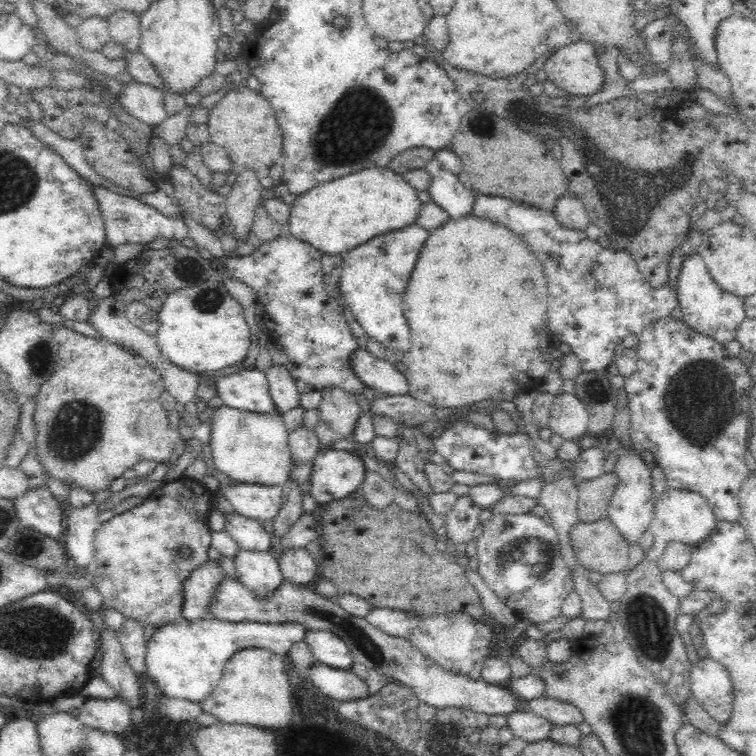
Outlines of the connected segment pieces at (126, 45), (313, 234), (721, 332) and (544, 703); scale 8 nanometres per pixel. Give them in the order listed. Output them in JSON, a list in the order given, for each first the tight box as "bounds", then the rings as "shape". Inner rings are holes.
[{"bounds":[107,10,140,52],"shape":[[[124,10],[108,16],[107,19],[111,39],[129,52],[139,50],[140,24],[139,16],[132,12],[124,12]]]},{"bounds":[288,166,423,254],"shape":[[[388,166],[365,168],[296,195],[288,220],[288,233],[323,253],[344,254],[375,236],[415,224],[423,205],[417,193],[403,175],[394,173]]]},{"bounds":[677,251,747,344],"shape":[[[694,251],[681,264],[677,276],[677,295],[682,310],[683,321],[696,332],[713,338],[720,344],[735,340],[736,329],[747,317],[744,310],[744,301],[735,294],[726,292],[708,272],[703,258]]]},{"bounds":[521,694,584,725],"shape":[[[545,694],[529,701],[522,701],[521,703],[521,709],[531,711],[534,715],[541,716],[554,725],[578,725],[584,721],[582,713],[580,713],[576,706],[550,698]]]}]

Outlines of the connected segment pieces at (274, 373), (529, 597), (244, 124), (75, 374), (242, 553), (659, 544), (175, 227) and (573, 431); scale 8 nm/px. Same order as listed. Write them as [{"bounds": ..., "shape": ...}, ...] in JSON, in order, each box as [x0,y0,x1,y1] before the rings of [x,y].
[{"bounds":[265,364,300,414],"shape":[[[273,364],[265,370],[268,379],[269,393],[276,412],[284,414],[288,410],[300,407],[300,395],[294,377],[285,366]]]},{"bounds":[476,512,574,625],"shape":[[[494,512],[482,523],[483,533],[476,539],[477,574],[510,610],[536,625],[562,617],[562,602],[574,591],[572,575],[564,563],[555,528],[545,518],[526,512]]]},{"bounds":[206,81,282,174],"shape":[[[244,81],[242,86],[228,90],[209,110],[206,125],[212,142],[227,150],[234,167],[263,174],[282,157],[282,130],[276,120],[274,110],[264,95],[250,90]]]},{"bounds":[32,324,185,493],"shape":[[[61,324],[54,325],[53,335],[59,344],[57,366],[54,374],[38,390],[36,406],[32,416],[33,422],[35,423],[35,432],[37,433],[37,456],[45,474],[48,474],[48,476],[56,480],[60,480],[67,487],[80,486],[87,492],[94,493],[109,489],[109,484],[112,484],[116,480],[115,478],[121,477],[125,470],[132,469],[142,460],[153,461],[156,464],[168,462],[176,448],[176,444],[182,440],[185,432],[176,432],[172,428],[168,418],[168,411],[158,401],[160,394],[165,391],[164,383],[162,383],[162,375],[142,355],[138,355],[132,349],[128,349],[122,345],[111,343],[104,337],[88,337]]]},{"bounds":[232,549,283,597],"shape":[[[238,549],[232,556],[238,579],[258,597],[269,597],[282,584],[283,575],[273,550],[247,551]]]},{"bounds":[645,487,717,563],"shape":[[[667,487],[655,500],[654,516],[648,526],[648,532],[653,536],[653,546],[645,550],[646,559],[654,563],[659,562],[663,558],[665,546],[672,541],[697,545],[710,534],[717,522],[708,501],[698,492],[678,491]]]},{"bounds":[92,185,188,248],"shape":[[[92,185],[94,197],[98,201],[103,222],[105,223],[106,242],[109,248],[114,248],[126,243],[138,243],[145,245],[156,238],[168,238],[188,242],[188,228],[180,217],[171,217],[162,214],[149,204],[144,204],[137,198],[128,197],[118,192],[112,192],[105,186]]]},{"bounds":[548,392,589,441],"shape":[[[574,392],[554,394],[548,427],[562,441],[578,440],[587,434],[589,414]]]}]

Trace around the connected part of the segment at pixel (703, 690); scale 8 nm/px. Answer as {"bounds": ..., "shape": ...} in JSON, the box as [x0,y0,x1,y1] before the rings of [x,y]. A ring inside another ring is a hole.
{"bounds":[691,656,733,724],"shape":[[[709,656],[691,666],[691,694],[714,720],[724,724],[733,710],[730,673]]]}

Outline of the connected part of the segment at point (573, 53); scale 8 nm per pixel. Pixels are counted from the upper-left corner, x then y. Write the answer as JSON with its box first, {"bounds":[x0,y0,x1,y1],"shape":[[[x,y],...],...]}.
{"bounds":[543,40,604,97],"shape":[[[580,40],[559,48],[543,64],[547,80],[572,97],[589,97],[604,86],[604,72],[600,69],[592,43]]]}

